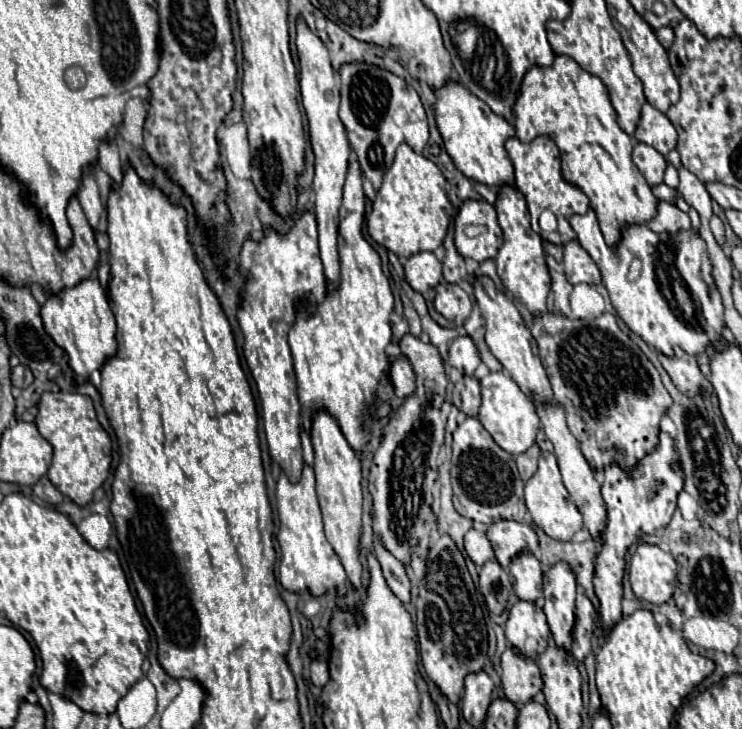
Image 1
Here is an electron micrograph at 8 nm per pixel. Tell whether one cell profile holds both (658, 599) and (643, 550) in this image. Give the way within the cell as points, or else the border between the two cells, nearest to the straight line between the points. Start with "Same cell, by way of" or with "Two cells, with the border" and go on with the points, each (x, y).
Same cell, by way of (653, 596)

